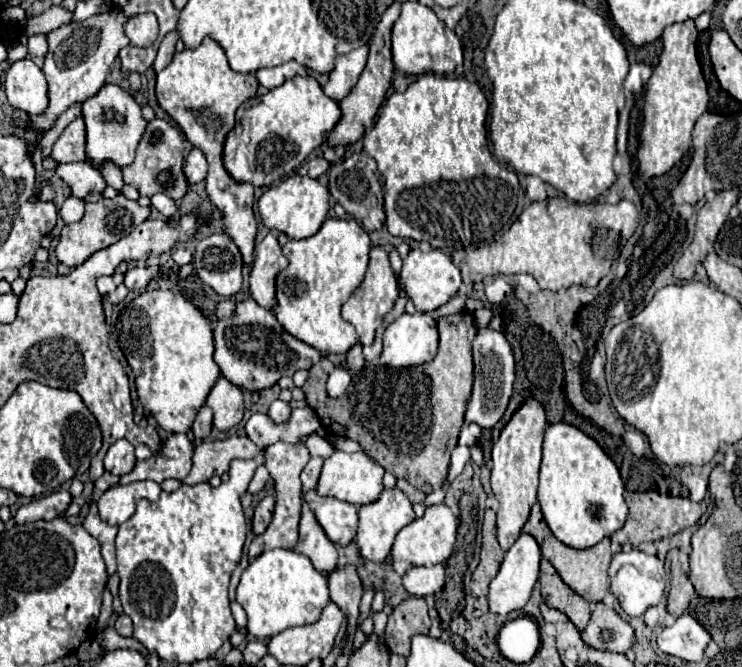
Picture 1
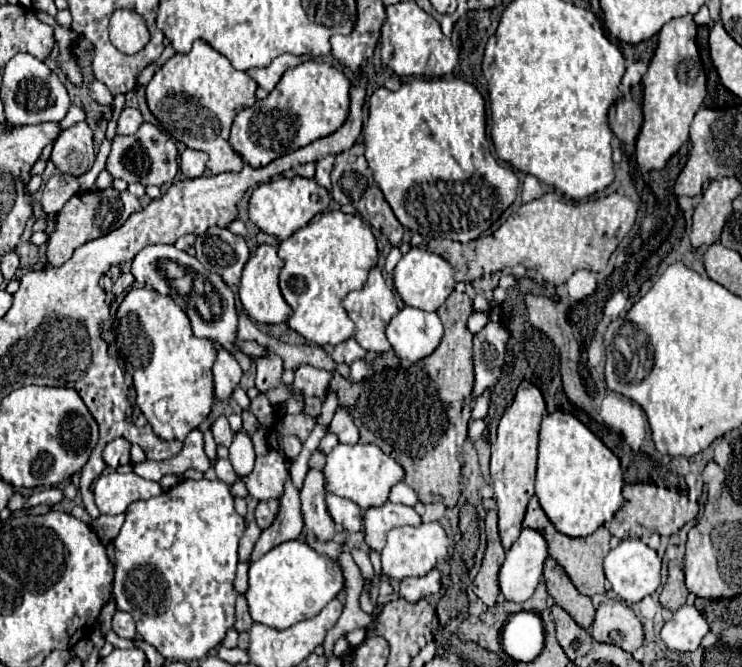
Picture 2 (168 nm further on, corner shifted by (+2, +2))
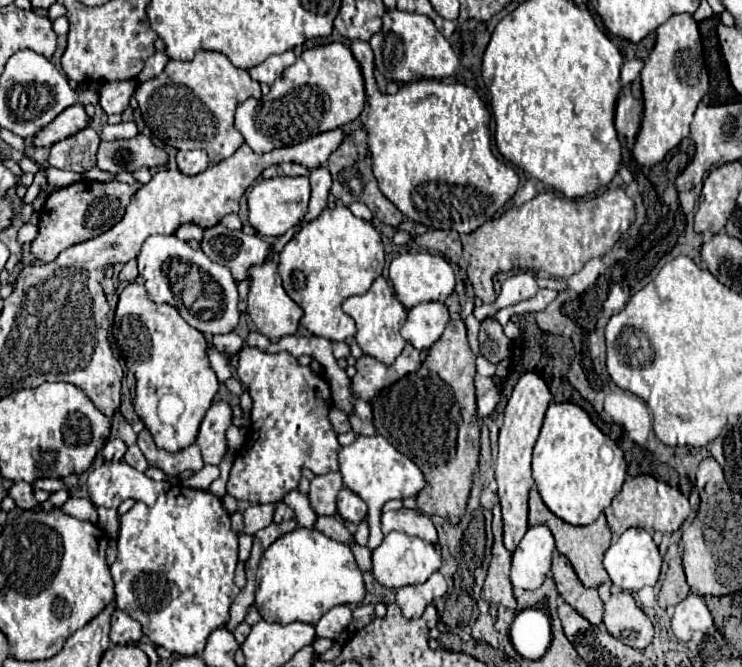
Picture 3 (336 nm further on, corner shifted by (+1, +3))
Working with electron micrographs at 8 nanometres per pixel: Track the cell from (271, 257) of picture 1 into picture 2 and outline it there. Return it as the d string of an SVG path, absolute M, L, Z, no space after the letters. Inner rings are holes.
M258 246L256 252L250 256L248 264L244 266L238 294L240 294L246 314L258 324L282 324L292 314L292 310L286 304L286 300L282 298L280 286L278 286L278 274L280 274L282 266L284 266L284 262L282 262L282 258L278 258L274 246Z

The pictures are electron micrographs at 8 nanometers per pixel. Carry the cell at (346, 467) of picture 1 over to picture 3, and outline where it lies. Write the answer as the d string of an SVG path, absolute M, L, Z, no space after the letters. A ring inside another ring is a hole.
M357 435L357 439L351 445L341 447L339 471L343 477L343 485L347 489L351 489L353 493L357 493L369 507L369 511L367 511L367 525L369 525L367 549L375 551L383 541L383 533L379 529L379 515L381 515L383 505L391 499L407 499L411 495L417 495L425 485L423 473L417 469L417 465L411 459L401 455L385 437L379 437L379 435L373 435L373 437Z

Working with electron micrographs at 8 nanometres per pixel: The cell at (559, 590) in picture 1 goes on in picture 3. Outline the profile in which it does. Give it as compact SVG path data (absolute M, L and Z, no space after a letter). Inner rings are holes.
M555 551L551 573L557 585L559 595L563 597L565 603L569 603L581 617L585 617L591 625L599 625L603 617L603 603L597 595L597 589L587 589L583 583L577 579L571 563L567 557Z

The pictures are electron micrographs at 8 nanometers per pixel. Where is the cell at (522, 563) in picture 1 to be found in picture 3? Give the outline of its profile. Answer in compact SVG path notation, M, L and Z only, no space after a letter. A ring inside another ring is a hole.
M545 525L529 527L517 549L513 551L511 563L511 583L521 589L541 587L549 567L551 555L555 551L555 541Z

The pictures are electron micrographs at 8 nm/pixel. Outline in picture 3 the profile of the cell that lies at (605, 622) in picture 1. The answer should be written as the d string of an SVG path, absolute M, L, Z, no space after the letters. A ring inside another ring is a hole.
M627 591L613 593L605 603L603 625L615 639L641 651L653 639L653 625L649 617L637 607L633 595Z

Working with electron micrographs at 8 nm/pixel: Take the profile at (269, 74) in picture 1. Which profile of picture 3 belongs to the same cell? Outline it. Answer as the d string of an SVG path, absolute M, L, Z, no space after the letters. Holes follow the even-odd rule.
M285 51L281 55L271 55L267 61L263 61L261 65L253 67L249 71L249 75L259 81L259 83L267 83L273 85L273 81L289 67L295 63L295 53L293 51Z

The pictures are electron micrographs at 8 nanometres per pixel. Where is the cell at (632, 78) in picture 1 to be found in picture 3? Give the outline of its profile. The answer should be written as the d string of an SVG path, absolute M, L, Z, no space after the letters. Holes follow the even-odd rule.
M641 59L625 61L623 67L621 67L621 85L631 85L631 81L639 77L641 69L643 69L643 61Z

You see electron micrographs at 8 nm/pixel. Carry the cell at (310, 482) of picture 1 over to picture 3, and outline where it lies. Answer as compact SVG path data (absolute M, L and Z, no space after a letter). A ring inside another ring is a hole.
M337 471L315 477L311 481L311 487L307 493L313 511L319 517L335 515L335 499L341 489L343 489L343 481L341 481L341 473L337 473Z

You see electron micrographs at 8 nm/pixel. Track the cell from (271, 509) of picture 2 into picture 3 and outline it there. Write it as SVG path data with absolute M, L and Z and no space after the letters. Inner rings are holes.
M281 501L281 503L277 503L277 507L275 507L275 513L273 513L273 523L283 523L283 521L287 521L287 519L291 519L293 517L293 511Z

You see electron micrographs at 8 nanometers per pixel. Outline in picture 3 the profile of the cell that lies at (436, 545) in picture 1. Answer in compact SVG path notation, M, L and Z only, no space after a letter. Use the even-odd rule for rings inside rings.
M391 531L383 539L383 543L371 553L371 559L373 559L375 579L385 587L395 587L395 589L413 583L425 583L443 565L441 547L437 543L429 543L419 537L409 537L401 531Z

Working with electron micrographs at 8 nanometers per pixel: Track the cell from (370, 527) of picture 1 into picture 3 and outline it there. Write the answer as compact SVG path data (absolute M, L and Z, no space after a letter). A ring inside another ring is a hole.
M399 509L399 511L387 511L381 513L381 531L383 535L389 535L391 531L403 531L407 535L417 535L425 541L437 543L437 531L427 515L423 515L419 509Z

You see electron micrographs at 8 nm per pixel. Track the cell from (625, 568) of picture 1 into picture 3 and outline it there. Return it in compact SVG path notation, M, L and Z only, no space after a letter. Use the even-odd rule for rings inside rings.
M627 529L617 543L613 543L603 559L605 571L609 573L609 579L613 585L617 585L623 591L635 593L647 585L655 585L659 579L663 558L659 555L657 545L653 543L651 535L645 529Z

